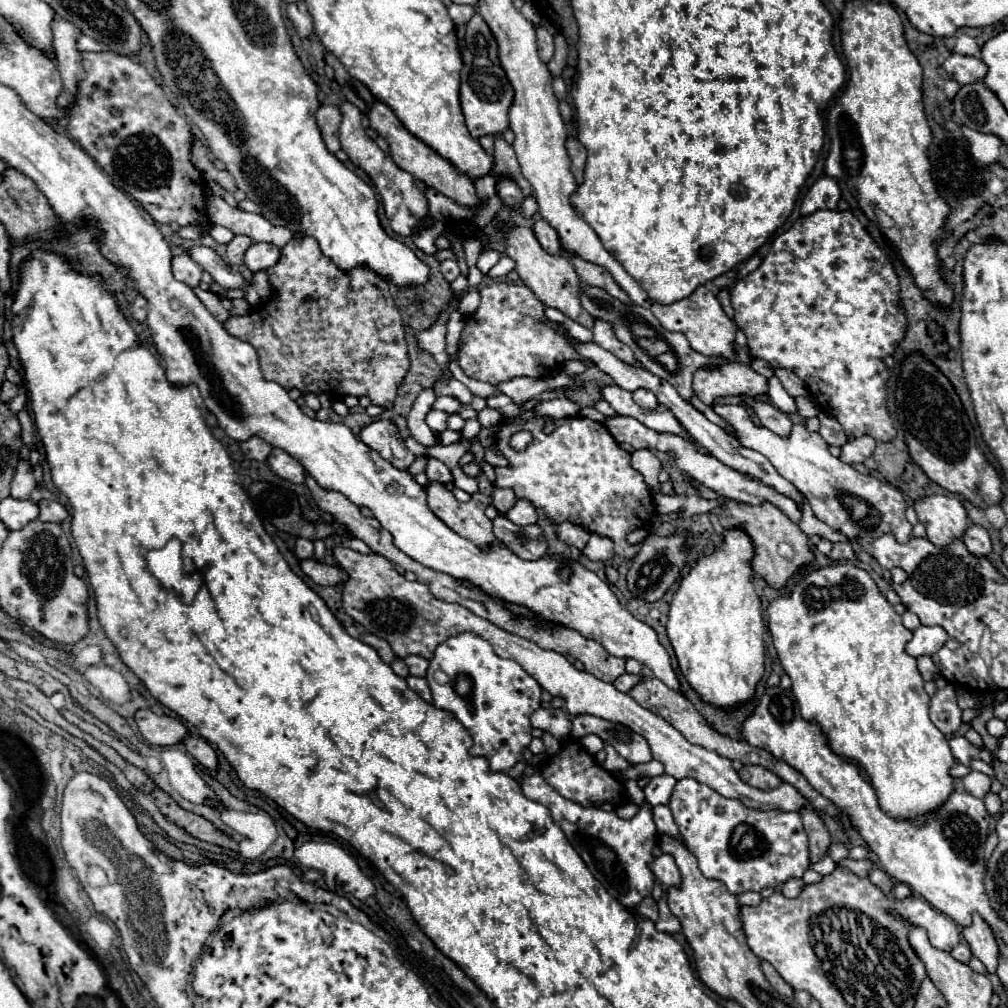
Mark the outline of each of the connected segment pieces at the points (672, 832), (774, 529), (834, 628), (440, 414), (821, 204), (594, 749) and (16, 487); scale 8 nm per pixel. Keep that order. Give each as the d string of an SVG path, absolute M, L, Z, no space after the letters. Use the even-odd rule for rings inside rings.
M666 805L654 807L654 821L656 821L656 827L658 827L660 835L670 835L672 839L682 841L680 833L678 833L678 827L676 827L676 823L672 819L672 813L670 813L670 809Z
M688 479L688 481L698 491L698 495L702 499L718 501L718 505L710 513L718 517L718 521L720 521L720 525L722 525L724 531L728 531L728 529L742 529L744 533L748 533L748 537L752 539L752 547L754 547L754 557L752 557L750 565L774 589L784 587L784 583L790 579L790 575L796 569L800 569L802 565L806 565L806 563L810 563L814 559L814 555L808 549L808 537L800 531L800 527L794 521L790 521L772 503L768 503L768 501L764 501L760 505L740 503L740 501L734 501L734 499L726 499L720 493L712 491L712 489L704 489L704 485L700 485L698 481L692 481L692 479Z
M840 561L838 563L830 563L826 567L820 567L820 569L814 569L808 575L804 575L802 579L798 579L796 583L792 583L788 587L788 593L784 593L782 597L770 601L766 613L768 613L768 629L770 629L770 635L772 635L772 643L774 643L776 651L778 651L780 665L784 667L786 675L792 679L792 693L794 693L798 705L800 705L802 717L806 721L816 723L822 729L822 735L826 737L828 747L836 755L856 761L868 773L870 783L872 783L872 787L876 791L878 803L884 809L884 813L888 813L890 817L912 817L914 821L922 821L924 819L924 813L928 813L932 809L938 809L948 799L948 793L954 791L954 779L948 775L948 769L956 761L954 761L954 757L950 753L950 747L948 747L946 737L936 729L936 725L928 717L930 697L924 691L924 679L922 679L922 675L916 669L916 659L910 657L906 653L906 649L904 649L906 643L912 639L912 631L908 631L902 625L902 617L896 615L894 607L880 593L880 589L872 581L870 573L864 571L864 569L860 569L860 567L856 567L856 565L840 563Z
M432 409L432 411L426 415L426 423L428 423L428 427L430 427L432 431L442 433L442 431L446 431L448 417L450 417L450 413L446 413L446 411L434 411L434 409Z
M820 177L812 189L804 195L800 205L800 215L808 217L818 209L836 209L840 201L840 187L832 177Z
M594 734L587 735L581 739L583 747L592 755L595 755L597 752L603 749L603 741Z
M18 461L16 475L12 479L10 497L14 499L30 499L30 493L36 489L36 479L32 475L30 461Z

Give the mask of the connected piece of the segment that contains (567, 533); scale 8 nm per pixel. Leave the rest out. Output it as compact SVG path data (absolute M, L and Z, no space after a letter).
M562 521L562 523L556 523L554 525L554 533L556 537L566 543L566 545L572 545L576 547L578 551L582 551L590 539L590 531L584 529L582 525L576 525L572 521Z

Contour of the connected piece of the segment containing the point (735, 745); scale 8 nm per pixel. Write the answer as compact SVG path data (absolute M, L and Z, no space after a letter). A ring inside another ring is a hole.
M644 679L640 685L636 685L636 687L630 691L630 695L632 695L642 707L646 707L648 711L660 715L660 717L662 717L664 721L668 721L674 729L678 729L690 743L700 745L700 747L704 747L704 749L710 749L710 751L714 751L714 753L718 753L720 757L726 757L726 759L730 759L730 761L736 759L736 761L742 761L744 765L760 765L760 767L764 767L764 769L776 773L782 781L794 785L816 809L822 809L822 811L826 811L826 813L832 815L832 817L836 815L844 825L848 825L848 819L844 819L844 817L838 813L838 809L836 809L828 799L820 797L820 793L816 793L816 791L808 785L808 781L804 781L804 777L802 777L800 773L796 773L796 769L792 769L790 765L784 765L782 761L776 761L776 757L772 757L768 751L756 749L756 747L748 745L746 741L732 741L730 737L718 735L716 731L712 731L712 729L706 725L706 721L700 717L700 713L692 707L692 703L690 703L684 695L680 695L678 691L666 687L662 681L658 681L658 679Z

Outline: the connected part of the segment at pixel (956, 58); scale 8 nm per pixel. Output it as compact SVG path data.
M952 53L944 63L942 63L942 69L958 83L966 85L966 83L974 83L974 81L980 81L986 77L988 73L988 67L982 59L976 59L976 57L968 57L968 55L958 55L958 53Z

